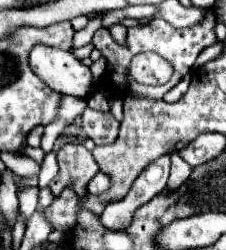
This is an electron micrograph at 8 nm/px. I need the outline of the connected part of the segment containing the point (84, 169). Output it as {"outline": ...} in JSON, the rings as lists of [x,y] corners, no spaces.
{"outline":[[[65,144],[59,152],[59,174],[55,176],[55,180],[51,180],[49,188],[55,196],[61,194],[61,190],[73,182],[73,186],[77,186],[77,196],[85,198],[87,196],[87,184],[89,180],[99,172],[99,166],[93,158],[93,154],[83,148],[83,144]]]}

